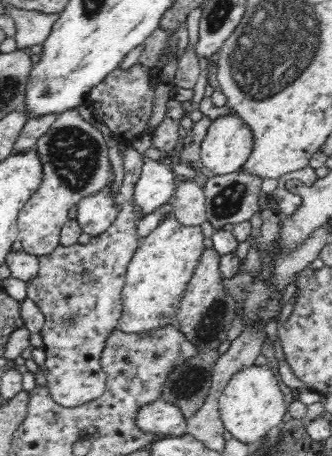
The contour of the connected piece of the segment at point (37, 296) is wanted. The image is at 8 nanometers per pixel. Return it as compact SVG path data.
M132 200L124 202L120 207L120 211L118 211L114 222L112 222L112 224L104 232L102 232L102 234L92 237L88 244L76 243L70 246L59 244L52 252L50 252L50 254L44 254L44 256L39 257L38 274L36 275L36 278L33 278L30 282L27 282L27 296L30 300L33 300L36 303L38 311L42 311L42 313L44 313L45 321L39 334L43 338L43 350L46 354L45 366L47 369L47 387L49 395L53 398L53 401L60 406L65 406L66 408L80 406L81 404L90 402L91 400L102 396L106 389L105 384L107 382L107 376L101 367L100 359L102 349L105 345L105 340L112 331L117 330L118 319L122 316L122 290L126 284L127 266L129 265L131 258L134 256L140 242L140 237L137 235L138 221L138 217L136 217L136 213L134 213L134 202Z

